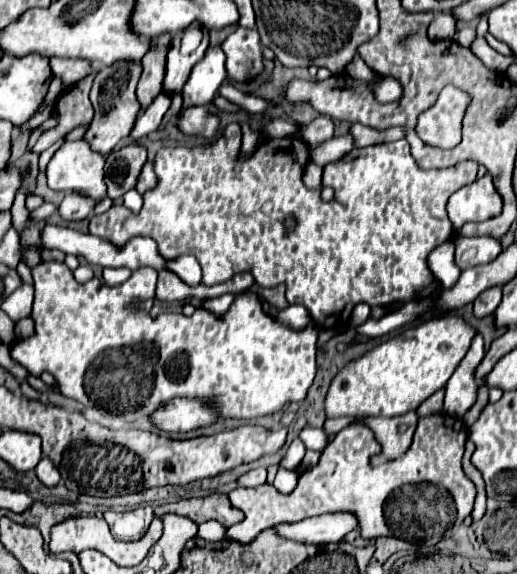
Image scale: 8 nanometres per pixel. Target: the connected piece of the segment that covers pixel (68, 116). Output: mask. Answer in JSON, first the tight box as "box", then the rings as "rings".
{"box":[33,68,97,154],"rings":[[[93,68],[93,74],[83,78],[81,82],[77,82],[69,92],[65,92],[57,104],[57,126],[53,130],[47,130],[37,144],[33,146],[33,152],[41,154],[43,150],[47,150],[57,138],[69,134],[75,126],[79,124],[89,124],[93,120],[93,108],[89,102],[89,90],[91,90],[91,82],[97,74],[97,68]]]}

